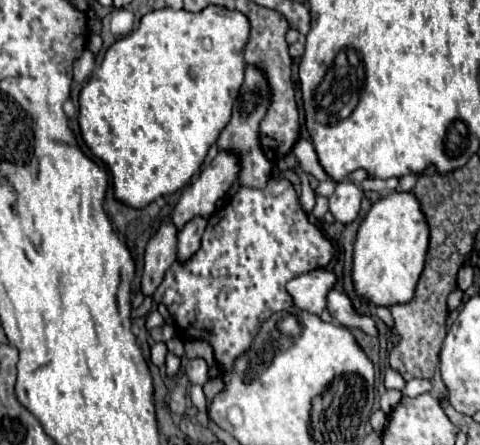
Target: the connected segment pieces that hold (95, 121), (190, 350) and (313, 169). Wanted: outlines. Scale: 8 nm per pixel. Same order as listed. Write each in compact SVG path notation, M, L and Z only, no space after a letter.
M207 6L203 12L197 12L197 14L191 14L187 10L163 8L163 10L155 10L155 12L145 14L135 32L117 40L105 52L105 58L103 58L99 70L81 88L81 94L79 94L79 128L81 128L83 142L89 146L89 150L109 166L111 176L113 176L113 194L119 202L127 204L129 208L145 208L147 204L151 204L159 196L165 196L165 194L171 194L171 192L177 192L179 188L183 188L191 180L191 176L201 168L207 150L211 148L211 144L217 142L221 130L227 126L227 122L231 118L233 102L235 102L239 88L243 84L243 72L245 72L243 48L245 48L247 40L249 40L249 22L241 12L227 10L221 6Z
M189 340L189 342L185 342L185 354L189 358L201 356L201 358L205 358L209 362L209 366L213 366L213 360L215 360L213 358L213 350L205 340Z
M299 140L299 142L295 144L295 148L293 148L293 154L295 154L299 166L301 166L307 174L315 176L317 180L327 180L327 174L325 174L325 170L321 168L321 164L319 164L319 160L317 160L317 152L315 152L315 148L313 148L313 144L311 144L309 140Z

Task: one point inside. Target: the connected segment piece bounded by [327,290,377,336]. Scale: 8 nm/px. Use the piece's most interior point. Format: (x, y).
(339, 306)

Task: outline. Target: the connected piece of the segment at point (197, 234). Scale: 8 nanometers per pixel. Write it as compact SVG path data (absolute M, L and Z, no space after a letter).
M193 218L191 222L185 224L183 230L177 234L177 260L187 262L201 246L201 236L205 230L205 220L203 218Z

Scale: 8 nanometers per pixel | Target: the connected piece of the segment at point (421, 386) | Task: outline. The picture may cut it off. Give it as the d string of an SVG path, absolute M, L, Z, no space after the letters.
M411 380L403 390L401 390L401 394L403 396L409 396L409 398L415 398L415 396L421 396L421 394L425 394L425 392L429 392L433 386L431 386L431 382L429 380Z

